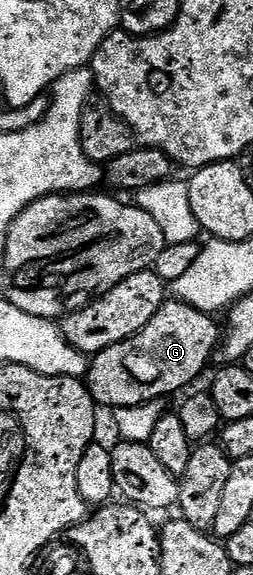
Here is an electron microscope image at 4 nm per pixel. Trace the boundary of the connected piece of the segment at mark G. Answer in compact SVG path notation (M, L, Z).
M180 300L166 301L165 305L161 307L160 312L151 321L149 321L149 323L147 323L141 331L137 334L132 334L130 338L123 340L119 344L111 344L111 348L100 350L100 352L92 359L87 375L87 385L89 387L89 391L93 393L94 401L99 403L102 407L113 406L112 408L120 408L123 406L142 406L148 402L165 400L165 397L167 397L168 394L179 393L184 386L191 385L192 382L204 372L205 365L212 360L213 353L215 353L216 350L218 353L219 343L222 341L223 334L222 331L217 331L217 320L218 319L214 317L214 315L204 314L203 311L197 310L193 306L188 306L186 302L182 302Z

